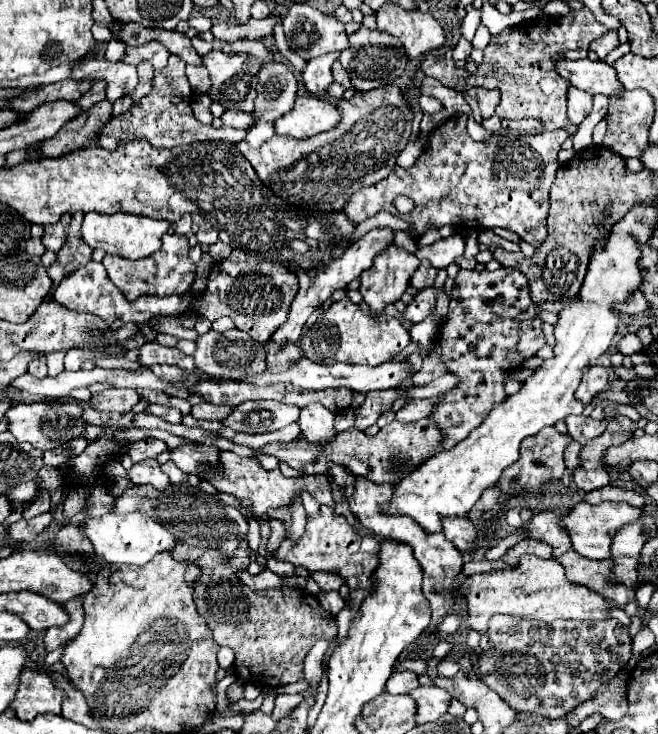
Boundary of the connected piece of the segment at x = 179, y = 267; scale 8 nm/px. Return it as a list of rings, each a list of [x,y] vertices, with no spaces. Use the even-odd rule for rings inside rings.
[[[165,234],[161,238],[163,246],[153,256],[145,260],[121,260],[121,256],[105,256],[103,266],[109,272],[109,280],[123,292],[127,300],[137,300],[139,296],[165,296],[165,294],[187,294],[195,280],[195,266],[189,260],[189,242],[179,234]]]

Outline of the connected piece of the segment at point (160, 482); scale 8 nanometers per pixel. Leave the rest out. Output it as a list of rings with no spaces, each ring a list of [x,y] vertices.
[[[145,460],[145,462],[133,464],[133,468],[129,470],[129,480],[137,486],[151,484],[157,490],[163,490],[169,486],[169,478],[161,472],[161,466],[157,460]]]

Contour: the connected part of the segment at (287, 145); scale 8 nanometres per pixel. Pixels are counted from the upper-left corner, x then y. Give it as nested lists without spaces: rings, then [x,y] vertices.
[[[397,86],[361,92],[337,104],[343,104],[343,120],[329,132],[309,140],[273,136],[261,148],[251,148],[247,142],[237,144],[261,182],[291,204],[327,212],[341,210],[345,200],[361,186],[383,180],[395,168],[395,160],[403,150],[403,136],[405,144],[409,142],[413,112],[407,108]]]

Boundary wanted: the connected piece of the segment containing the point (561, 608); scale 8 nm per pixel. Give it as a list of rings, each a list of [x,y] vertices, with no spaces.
[[[523,556],[519,564],[511,570],[491,570],[491,572],[469,576],[461,584],[459,592],[467,598],[469,604],[467,626],[481,632],[483,650],[489,648],[487,620],[493,614],[511,614],[521,618],[537,618],[543,622],[553,622],[557,618],[605,620],[611,610],[611,604],[601,594],[569,582],[565,570],[555,558],[541,560],[539,556]]]

